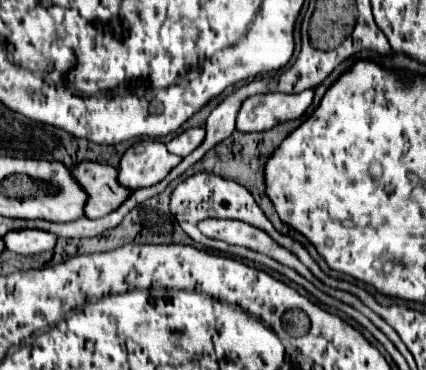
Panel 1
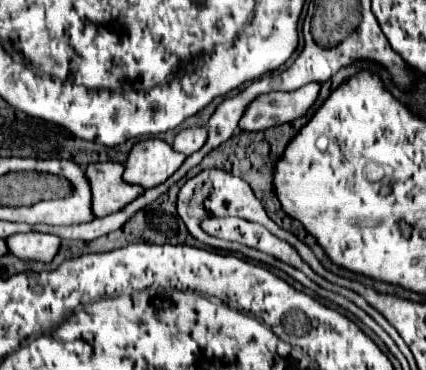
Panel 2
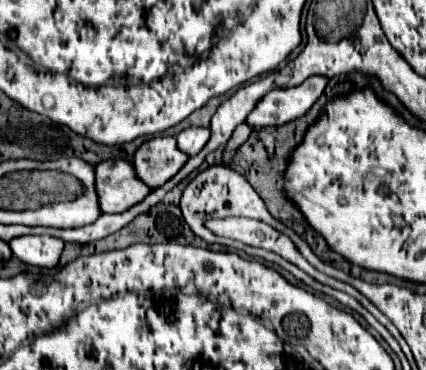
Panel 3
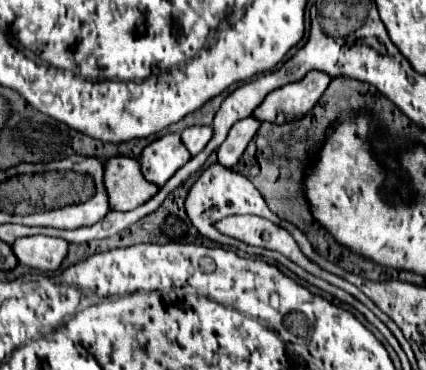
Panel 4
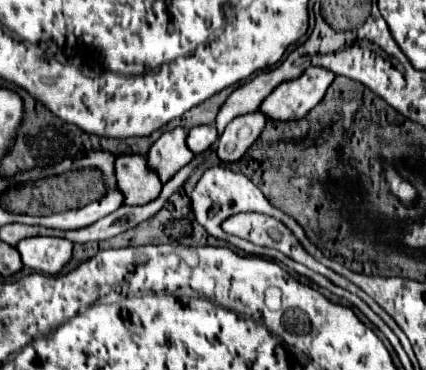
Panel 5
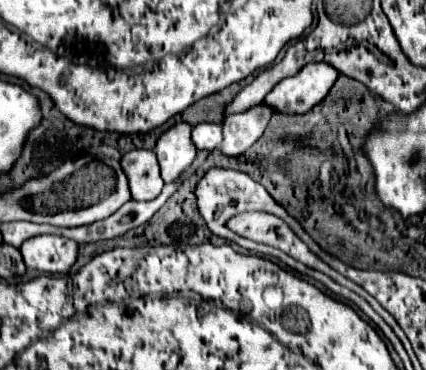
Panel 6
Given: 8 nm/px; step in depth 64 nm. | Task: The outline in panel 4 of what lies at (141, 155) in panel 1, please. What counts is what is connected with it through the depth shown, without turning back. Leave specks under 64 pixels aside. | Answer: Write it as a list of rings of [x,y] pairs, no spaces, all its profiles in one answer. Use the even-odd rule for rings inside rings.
[[[166,134],[142,150],[142,174],[146,180],[162,186],[190,158],[192,156],[184,148],[180,134]]]

